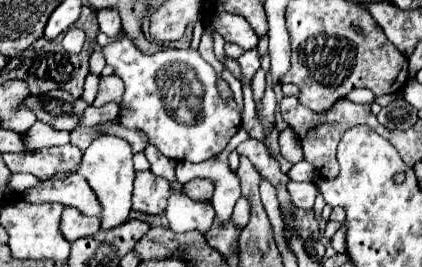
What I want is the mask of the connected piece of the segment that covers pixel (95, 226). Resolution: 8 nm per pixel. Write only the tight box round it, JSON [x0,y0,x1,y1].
[59,208,99,242]

